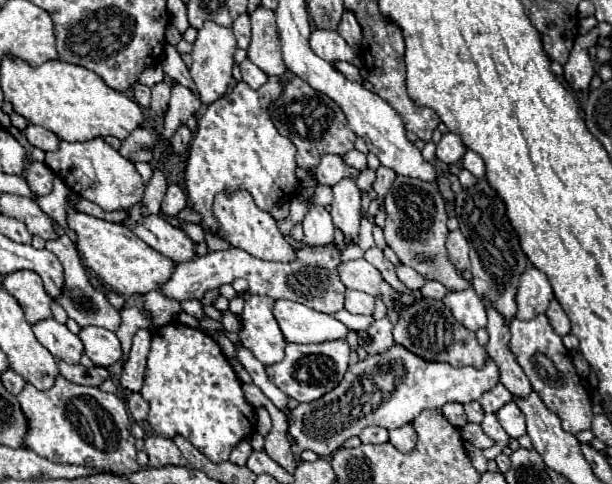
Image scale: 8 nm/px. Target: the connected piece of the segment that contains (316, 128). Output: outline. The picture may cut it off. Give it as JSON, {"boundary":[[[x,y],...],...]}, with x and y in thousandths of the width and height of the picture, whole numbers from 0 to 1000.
{"boundary":[[[471,157],[461,198],[441,219],[441,240],[454,273],[461,273],[461,281],[474,285],[484,298],[487,306],[484,335],[490,347],[507,351],[523,335],[529,318],[562,322],[578,306],[582,281],[578,273],[572,273],[572,260],[559,223],[536,198],[513,190],[513,182],[507,182],[507,174],[500,174],[487,157]]]}

